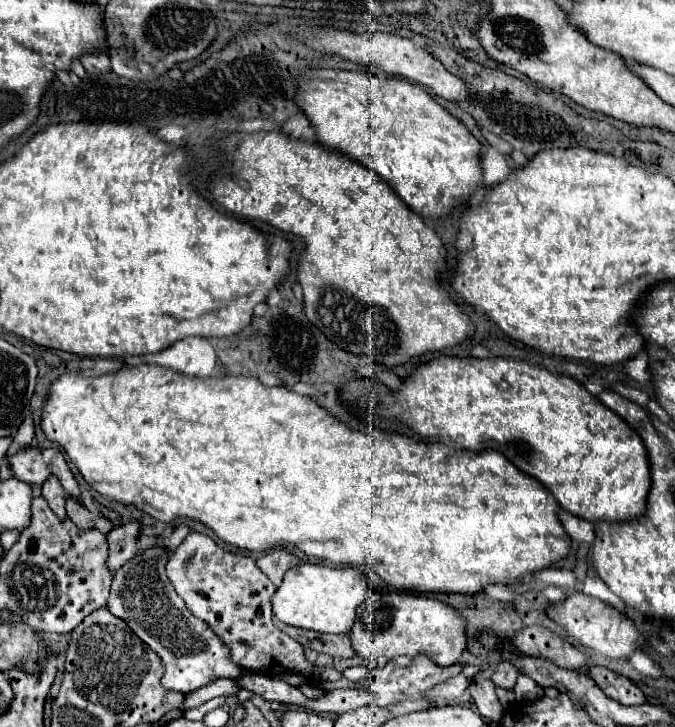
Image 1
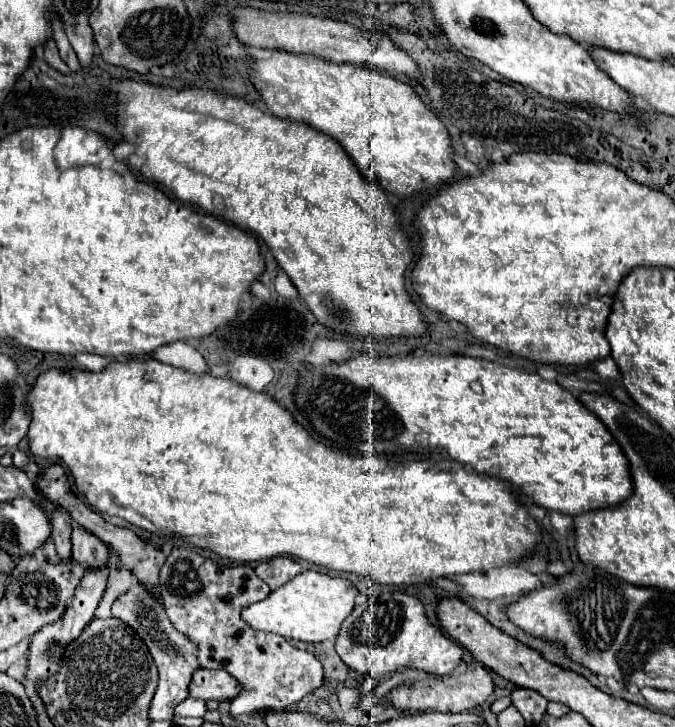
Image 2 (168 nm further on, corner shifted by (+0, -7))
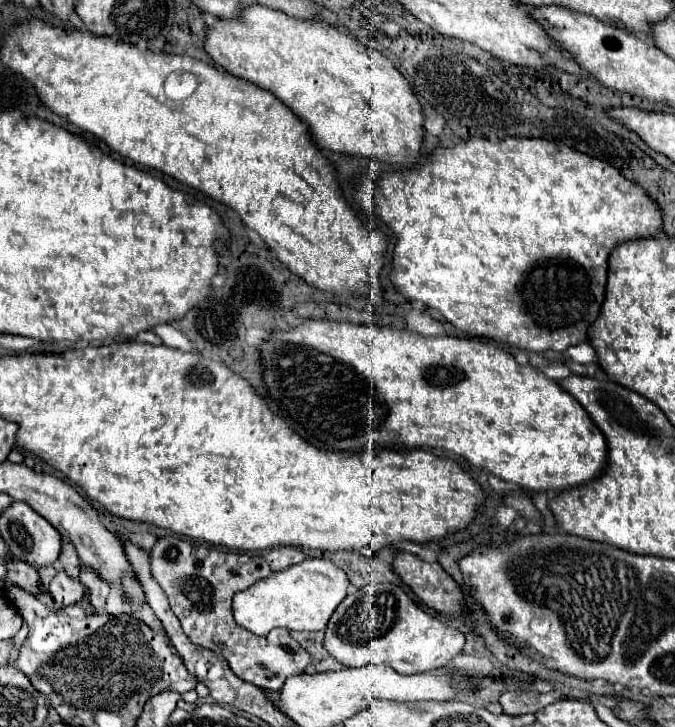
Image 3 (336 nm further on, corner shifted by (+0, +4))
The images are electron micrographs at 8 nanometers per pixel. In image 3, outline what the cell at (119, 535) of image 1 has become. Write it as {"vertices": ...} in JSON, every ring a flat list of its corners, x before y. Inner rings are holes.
{"vertices":[[64,569,56,571,56,575,52,577,48,589,50,589,50,595,54,597,54,603,62,605,62,607,74,605,74,603,82,601,82,597,86,595,86,587,78,579,70,579,64,573]]}

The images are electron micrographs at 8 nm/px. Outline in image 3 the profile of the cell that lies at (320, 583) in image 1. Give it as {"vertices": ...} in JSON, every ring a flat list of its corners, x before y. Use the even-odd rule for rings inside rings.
{"vertices":[[306,559,238,591,232,599,234,619,254,635,266,635,276,627,288,631,324,631,334,609,346,597,348,585,346,573,330,559]]}

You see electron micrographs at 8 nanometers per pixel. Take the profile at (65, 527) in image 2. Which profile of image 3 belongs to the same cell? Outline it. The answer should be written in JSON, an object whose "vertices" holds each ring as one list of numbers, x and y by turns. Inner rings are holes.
{"vertices":[[70,543,62,545,62,553,60,553,60,559,58,559,58,565,66,573,70,573,72,579,78,579,78,575,80,575,80,559,76,555,76,549,70,547]]}

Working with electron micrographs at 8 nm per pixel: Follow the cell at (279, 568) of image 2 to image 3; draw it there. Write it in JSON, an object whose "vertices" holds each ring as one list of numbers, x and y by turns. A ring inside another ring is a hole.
{"vertices":[[278,547,278,549,270,549,266,555,266,561,270,565,272,571,278,571,278,569,286,569,294,563,300,563,306,559,306,555,300,551,300,549,294,549,294,547]]}

